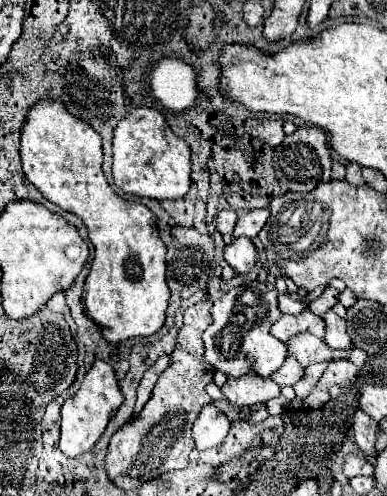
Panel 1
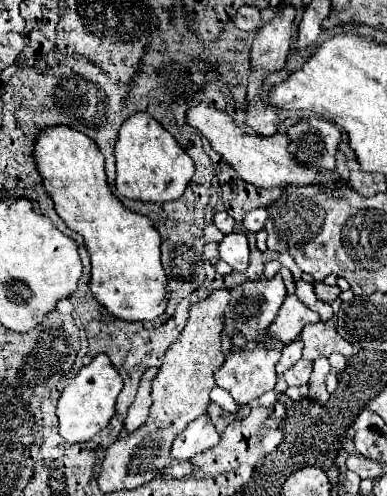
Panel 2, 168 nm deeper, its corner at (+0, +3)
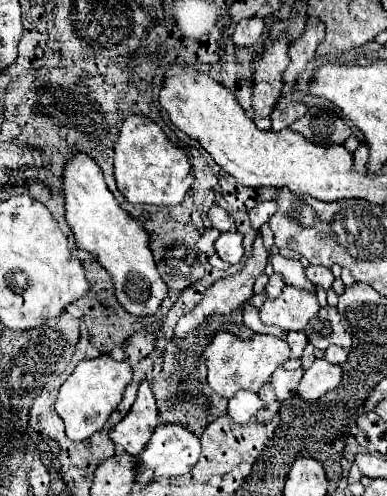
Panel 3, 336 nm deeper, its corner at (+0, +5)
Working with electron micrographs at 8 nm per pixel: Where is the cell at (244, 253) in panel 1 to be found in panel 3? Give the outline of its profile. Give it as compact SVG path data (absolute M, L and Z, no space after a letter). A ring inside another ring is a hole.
M226 231L218 237L218 241L214 243L216 253L220 255L222 261L228 261L232 265L240 263L244 257L244 249L242 249L242 233L238 231Z

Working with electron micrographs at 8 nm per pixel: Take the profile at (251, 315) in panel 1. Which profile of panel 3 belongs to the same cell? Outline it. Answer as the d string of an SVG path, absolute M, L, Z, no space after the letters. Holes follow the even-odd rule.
M274 273L274 275L270 277L270 281L268 281L268 285L266 285L264 293L266 293L266 297L268 297L268 299L274 299L274 297L278 297L278 295L280 295L282 287L284 287L284 281L282 281L282 277Z

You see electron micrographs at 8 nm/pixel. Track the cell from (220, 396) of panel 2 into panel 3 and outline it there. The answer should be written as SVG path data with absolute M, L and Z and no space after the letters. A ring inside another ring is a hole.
M238 391L230 401L228 401L228 415L240 423L246 425L250 421L250 417L262 407L262 401L256 393L250 391Z

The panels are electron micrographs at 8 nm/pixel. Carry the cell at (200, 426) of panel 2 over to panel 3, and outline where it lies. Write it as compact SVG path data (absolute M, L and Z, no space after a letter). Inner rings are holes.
M160 423L154 429L150 445L140 453L138 471L152 469L154 477L176 477L188 473L198 457L202 445L200 437L182 423Z

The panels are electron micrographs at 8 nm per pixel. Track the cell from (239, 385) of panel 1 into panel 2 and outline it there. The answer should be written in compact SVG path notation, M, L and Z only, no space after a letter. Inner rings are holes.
M264 343L262 345L256 345L250 351L230 351L226 355L224 365L214 373L216 385L222 387L222 389L226 389L234 397L234 401L248 403L248 401L260 397L264 391L270 391L276 385L274 365L280 361L280 355L282 355L280 351L270 349Z

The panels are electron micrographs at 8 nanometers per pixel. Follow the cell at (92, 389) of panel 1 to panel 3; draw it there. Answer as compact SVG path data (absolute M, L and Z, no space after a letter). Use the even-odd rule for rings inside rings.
M100 355L96 359L80 361L74 373L64 381L56 399L56 413L66 425L66 435L76 441L84 441L100 431L112 411L122 401L122 393L132 379L132 369L126 361L114 361L110 355Z

